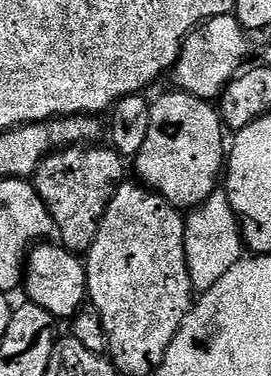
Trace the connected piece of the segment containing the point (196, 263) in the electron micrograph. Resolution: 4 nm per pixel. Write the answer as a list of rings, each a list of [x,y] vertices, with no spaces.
[[[217,189],[206,202],[187,212],[184,220],[184,248],[193,292],[203,293],[214,289],[218,280],[228,270],[234,269],[246,248],[244,237],[240,233],[240,221],[230,205],[227,190]]]

